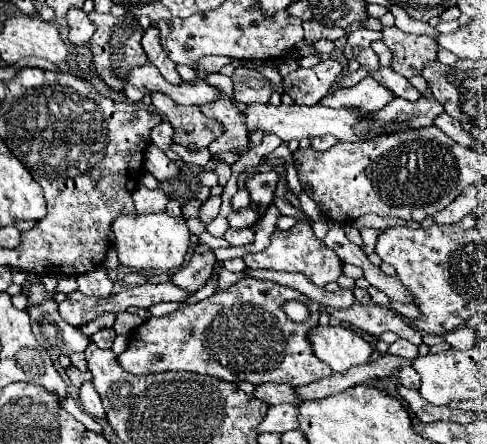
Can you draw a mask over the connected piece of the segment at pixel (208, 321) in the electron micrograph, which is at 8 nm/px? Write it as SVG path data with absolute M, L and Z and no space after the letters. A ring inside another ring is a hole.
M240 278L234 286L230 286L228 290L214 294L198 304L186 304L166 316L160 318L148 318L144 324L140 324L134 332L130 332L130 344L128 348L118 356L118 364L136 376L146 376L146 374L158 374L158 372L168 372L168 370L184 370L184 372L196 372L196 374L206 374L218 380L226 380L226 382L250 382L250 384L266 384L266 382L284 382L290 386L306 386L314 380L322 380L326 376L332 374L332 370L320 362L314 354L314 348L310 346L308 334L312 328L318 326L318 316L320 310L326 310L330 318L336 318L340 322L352 322L352 328L368 332L372 336L380 336L386 330L396 332L400 338L412 342L412 344L420 344L422 342L422 334L418 332L418 328L412 328L400 314L396 314L392 308L384 308L384 306L376 306L376 304L360 304L354 302L350 308L330 308L324 304L318 304L314 300L302 300L304 294L300 294L294 288L286 288L268 280L254 280L254 278ZM290 298L302 300L308 308L310 308L310 318L306 322L292 322L286 318L286 314L282 312L282 304Z

